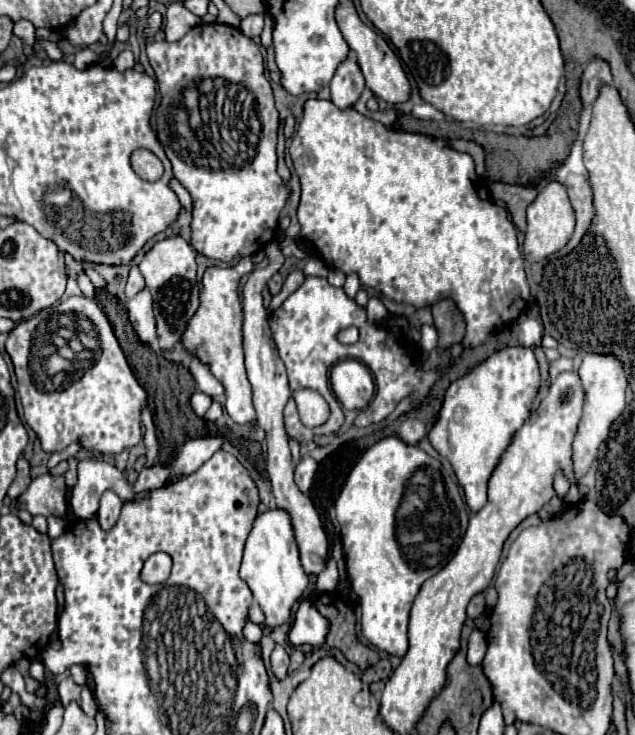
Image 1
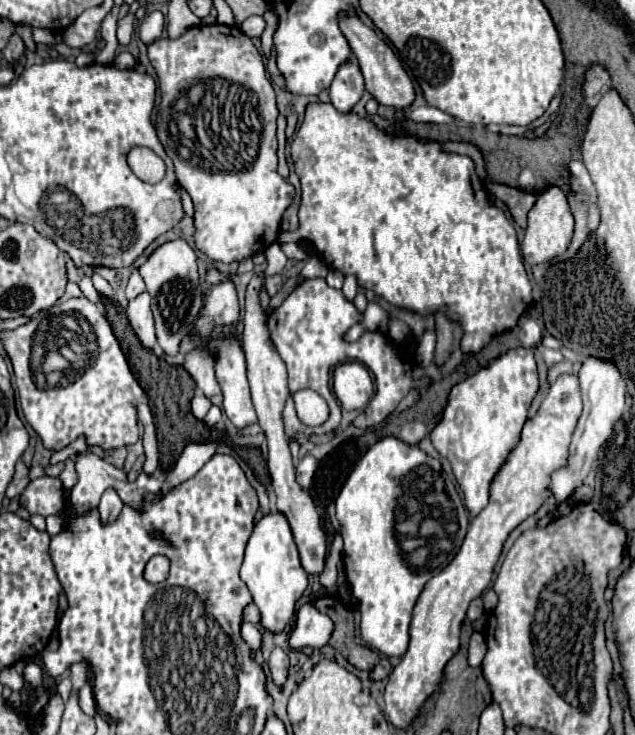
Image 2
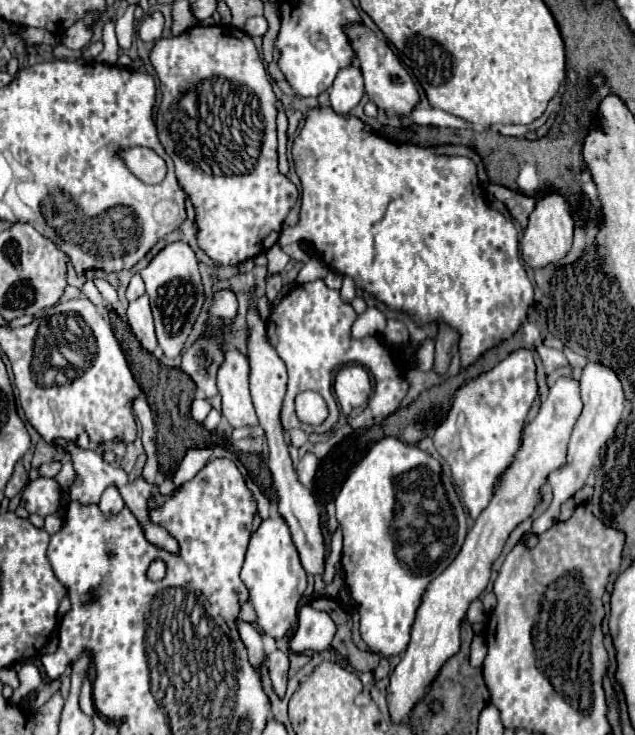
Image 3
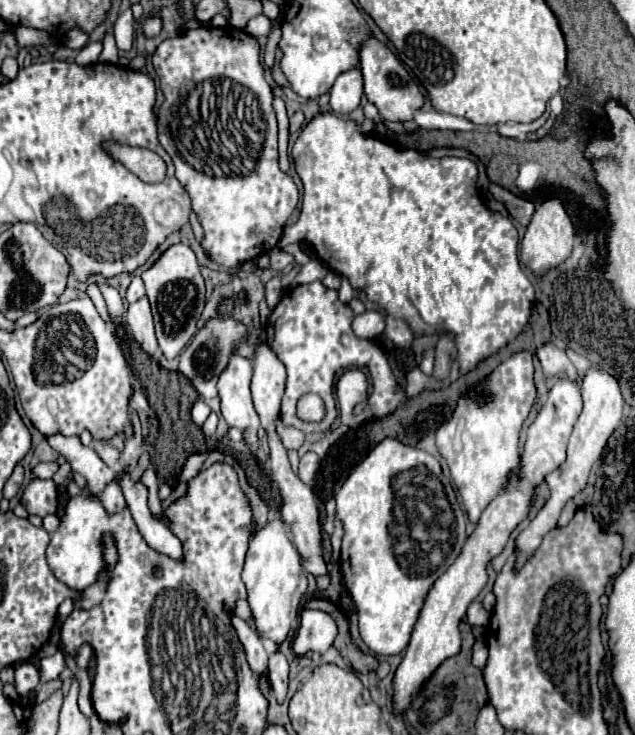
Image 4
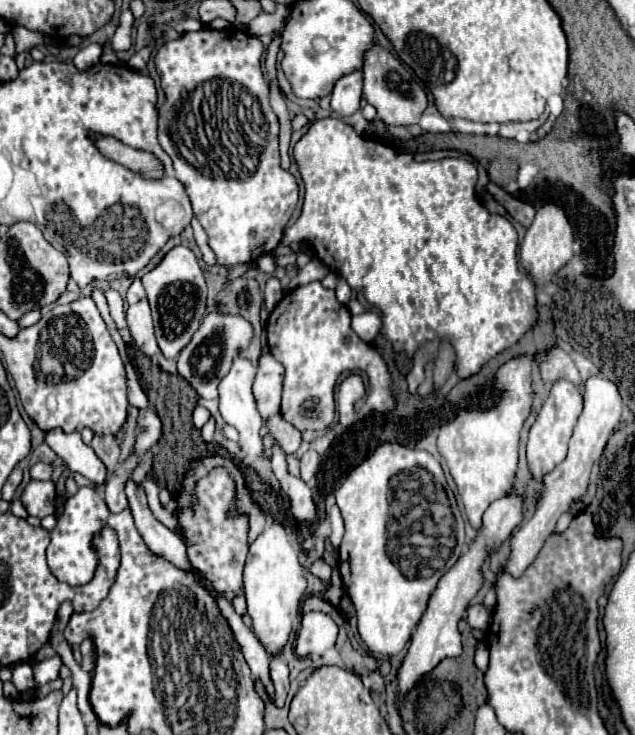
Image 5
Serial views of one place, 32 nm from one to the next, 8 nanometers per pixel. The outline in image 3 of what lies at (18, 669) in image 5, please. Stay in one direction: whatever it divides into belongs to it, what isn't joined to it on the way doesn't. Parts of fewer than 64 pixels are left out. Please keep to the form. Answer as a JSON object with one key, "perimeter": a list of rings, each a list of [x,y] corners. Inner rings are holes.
{"perimeter":[[[24,662],[22,668],[18,670],[18,680],[20,680],[20,686],[14,690],[10,699],[23,699],[28,692],[37,690],[42,682],[42,676],[40,676],[40,670],[32,662]]]}

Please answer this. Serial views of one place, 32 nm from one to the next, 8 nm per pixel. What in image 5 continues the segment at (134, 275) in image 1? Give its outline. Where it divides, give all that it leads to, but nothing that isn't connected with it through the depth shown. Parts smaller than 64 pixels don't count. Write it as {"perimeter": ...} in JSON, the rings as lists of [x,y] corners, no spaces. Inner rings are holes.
{"perimeter":[[[134,278],[132,286],[128,288],[126,301],[129,305],[132,305],[136,304],[138,300],[142,300],[142,298],[146,298],[146,292],[144,292],[144,286],[142,286],[142,280],[140,280],[140,278]]]}

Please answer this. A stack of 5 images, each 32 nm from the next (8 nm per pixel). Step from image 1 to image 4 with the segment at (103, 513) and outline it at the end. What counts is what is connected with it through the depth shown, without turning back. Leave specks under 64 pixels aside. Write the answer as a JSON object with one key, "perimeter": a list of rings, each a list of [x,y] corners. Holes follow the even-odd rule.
{"perimeter":[[[112,480],[106,486],[106,490],[102,494],[102,504],[108,510],[108,514],[116,514],[116,512],[122,512],[126,508],[126,500],[124,500],[124,494],[122,494],[118,480]]]}

